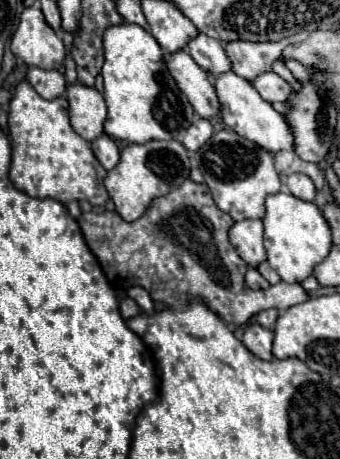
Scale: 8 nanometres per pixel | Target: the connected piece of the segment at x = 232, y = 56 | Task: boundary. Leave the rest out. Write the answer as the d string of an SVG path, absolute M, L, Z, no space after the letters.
M235 40L225 44L227 56L233 64L233 72L247 82L253 82L257 74L271 70L273 62L281 56L283 42L243 42Z

